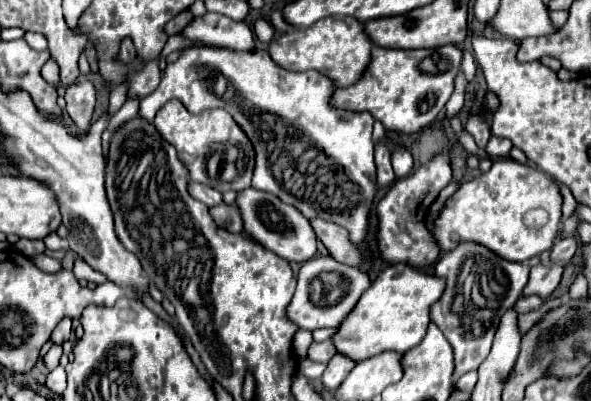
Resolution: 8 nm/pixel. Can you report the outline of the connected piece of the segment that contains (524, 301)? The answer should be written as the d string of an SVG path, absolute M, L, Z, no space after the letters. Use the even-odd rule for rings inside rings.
M521 296L514 304L513 308L517 313L528 313L533 309L538 308L543 303L543 300L538 296Z

